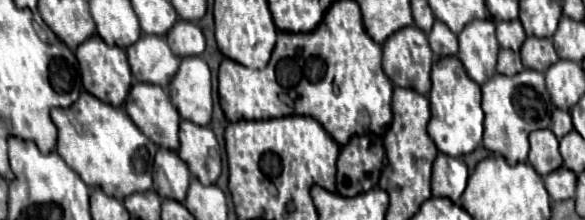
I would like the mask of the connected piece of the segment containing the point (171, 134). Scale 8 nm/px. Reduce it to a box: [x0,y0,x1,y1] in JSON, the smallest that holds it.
[125,84,181,150]

